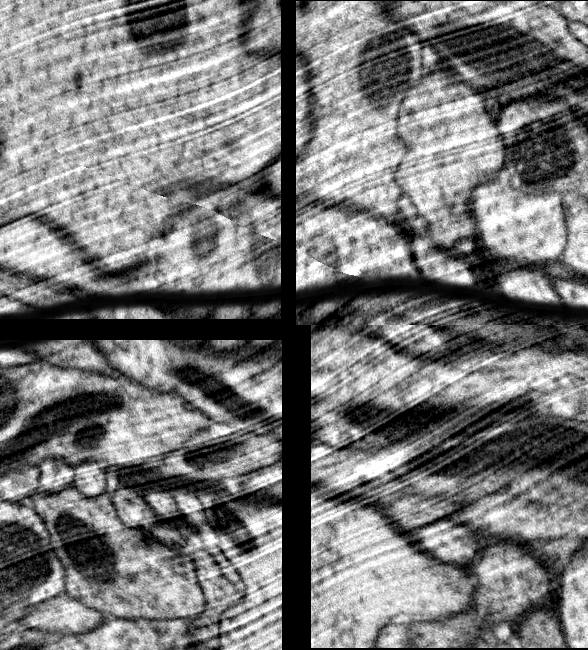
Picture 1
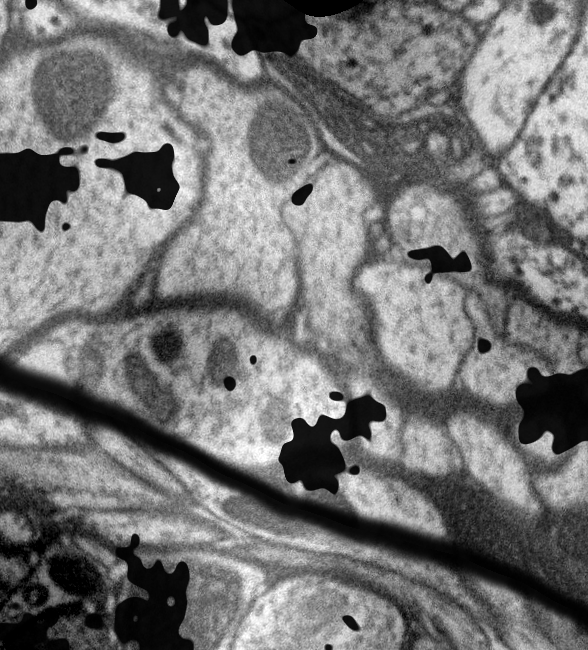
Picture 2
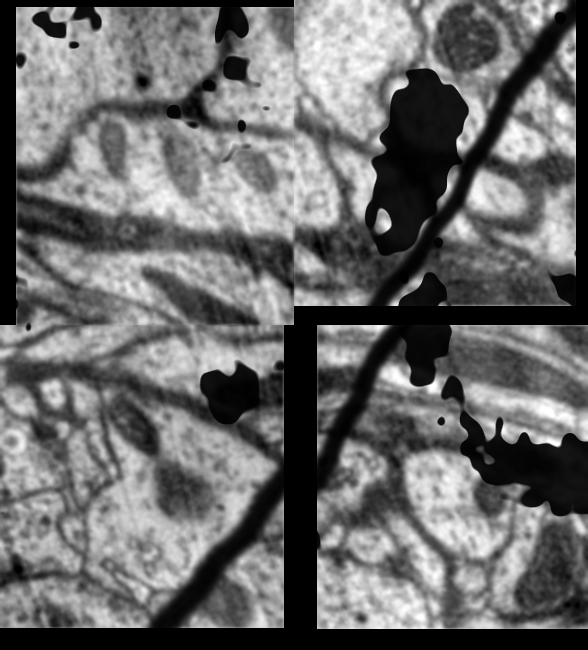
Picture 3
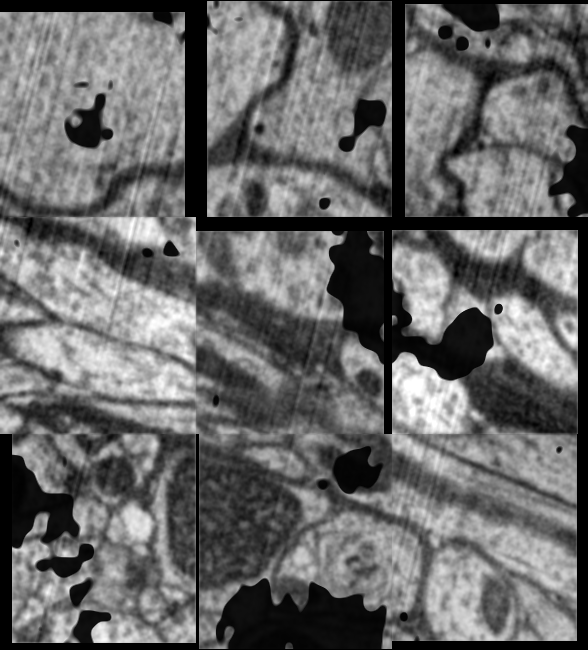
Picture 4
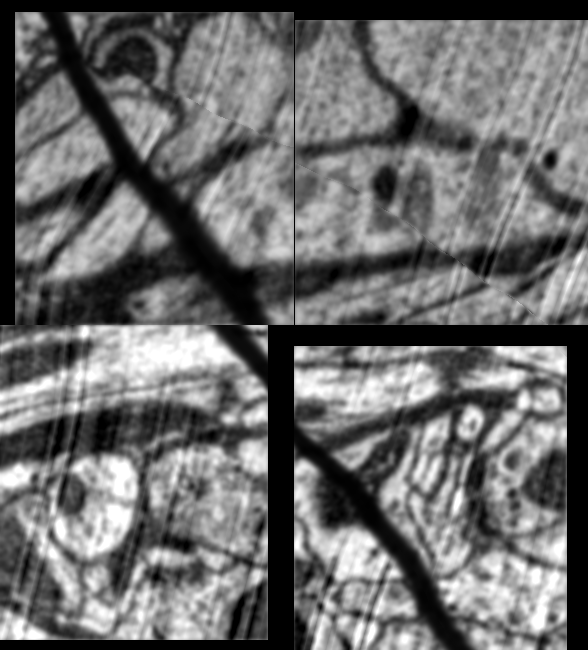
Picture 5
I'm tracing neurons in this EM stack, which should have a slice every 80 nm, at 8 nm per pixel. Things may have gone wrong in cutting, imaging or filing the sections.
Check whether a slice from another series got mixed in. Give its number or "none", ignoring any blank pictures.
none

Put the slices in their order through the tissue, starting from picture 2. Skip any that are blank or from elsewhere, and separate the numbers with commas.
2, 4, 5, 3, 1

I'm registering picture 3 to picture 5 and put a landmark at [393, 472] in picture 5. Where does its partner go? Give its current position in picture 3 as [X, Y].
[131, 451]

